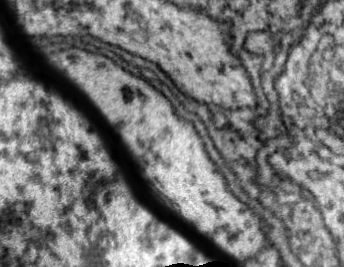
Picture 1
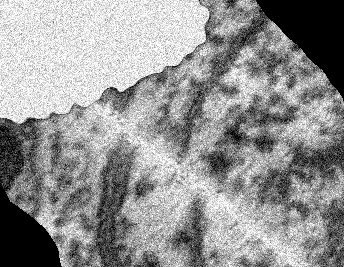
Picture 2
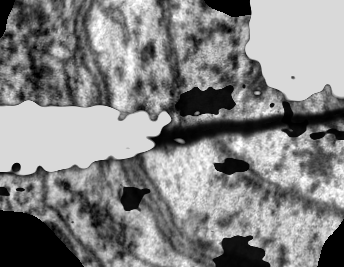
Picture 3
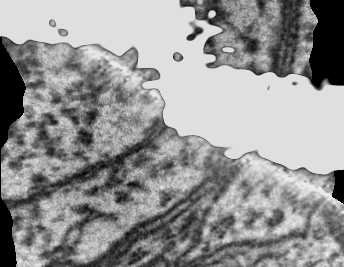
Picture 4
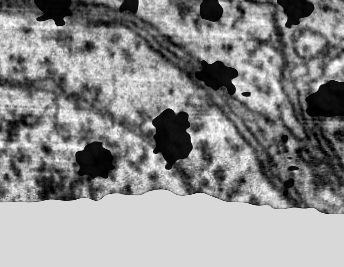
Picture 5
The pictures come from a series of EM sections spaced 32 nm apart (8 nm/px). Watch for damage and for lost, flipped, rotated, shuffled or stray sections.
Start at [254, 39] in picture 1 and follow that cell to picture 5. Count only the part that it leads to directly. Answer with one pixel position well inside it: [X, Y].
[309, 45]

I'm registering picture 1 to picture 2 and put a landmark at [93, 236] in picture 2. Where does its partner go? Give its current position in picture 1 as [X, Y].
[98, 33]

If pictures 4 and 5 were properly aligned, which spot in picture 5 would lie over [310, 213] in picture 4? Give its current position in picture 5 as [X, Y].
[249, 3]

